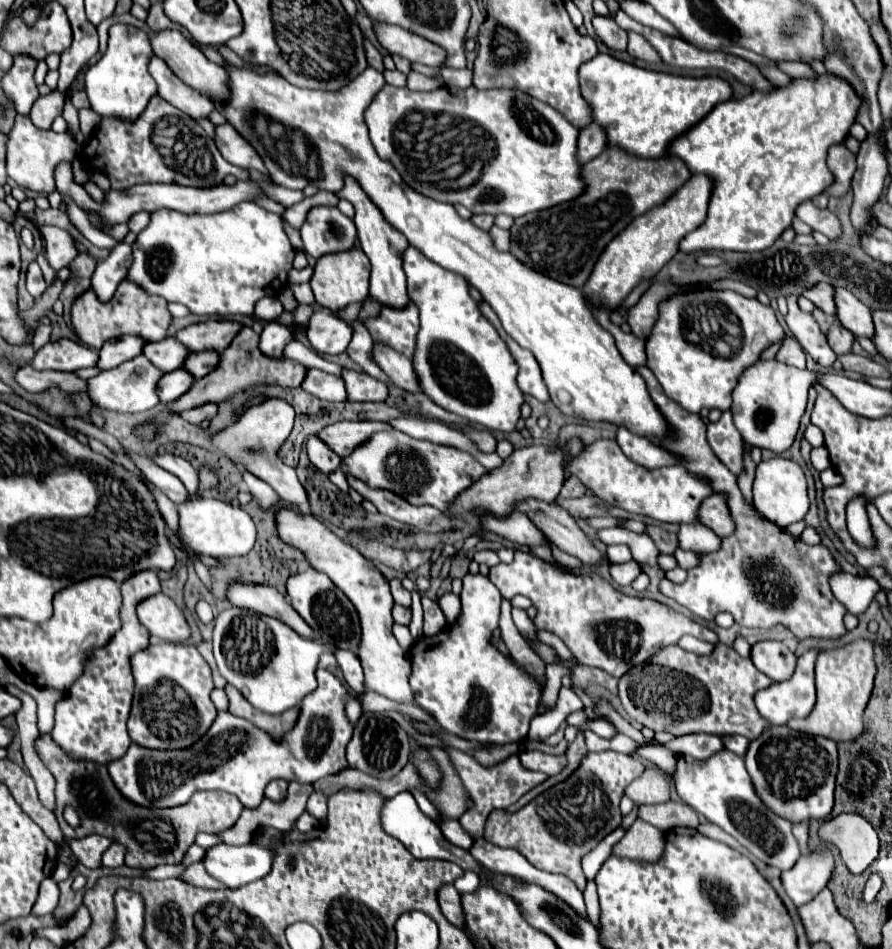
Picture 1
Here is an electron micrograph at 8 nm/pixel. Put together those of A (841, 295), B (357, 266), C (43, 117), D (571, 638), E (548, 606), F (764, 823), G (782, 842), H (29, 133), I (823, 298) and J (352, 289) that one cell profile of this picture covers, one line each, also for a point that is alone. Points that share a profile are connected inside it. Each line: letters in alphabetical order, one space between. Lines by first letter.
A
B J
C
D E
F G
H
I

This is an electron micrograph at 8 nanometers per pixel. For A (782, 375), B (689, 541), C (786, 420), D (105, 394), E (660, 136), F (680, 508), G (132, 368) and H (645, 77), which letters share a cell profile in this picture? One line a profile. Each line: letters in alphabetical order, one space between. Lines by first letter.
A C
B
D G
E H
F

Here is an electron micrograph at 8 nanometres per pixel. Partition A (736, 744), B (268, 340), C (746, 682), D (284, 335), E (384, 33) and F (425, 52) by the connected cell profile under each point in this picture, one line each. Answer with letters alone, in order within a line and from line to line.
A
B D
C
E F

